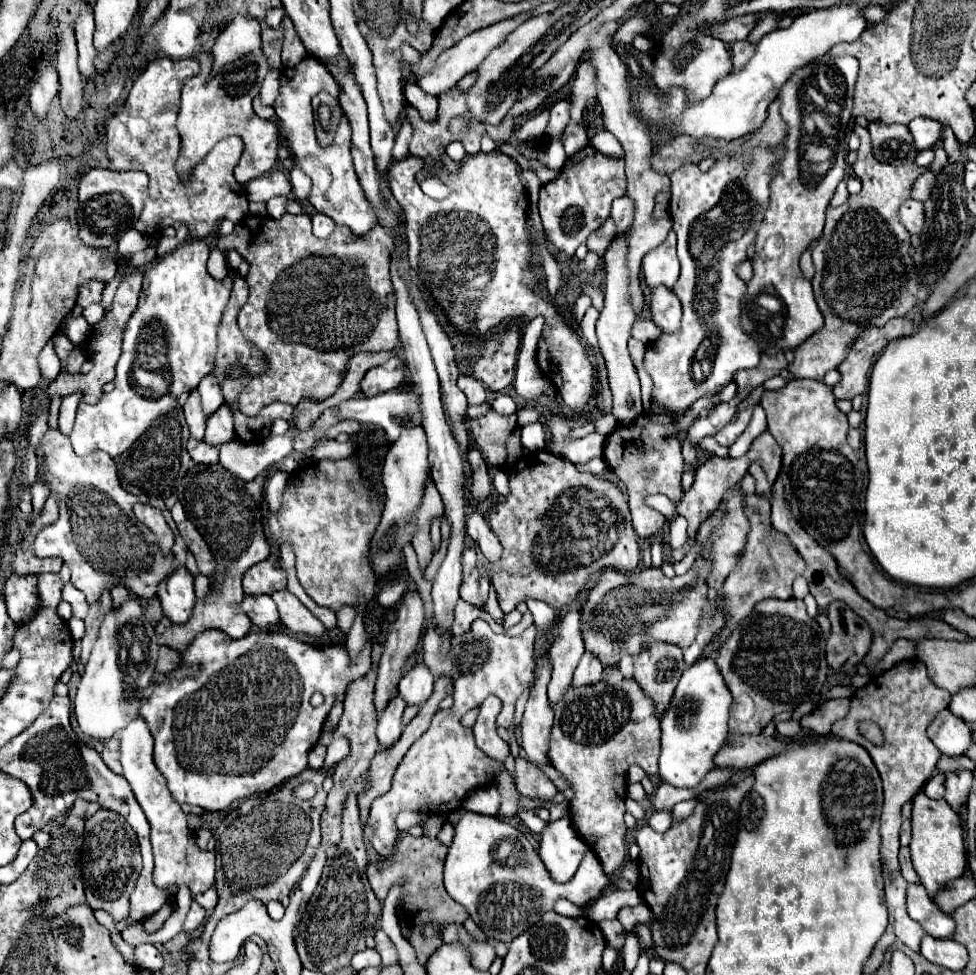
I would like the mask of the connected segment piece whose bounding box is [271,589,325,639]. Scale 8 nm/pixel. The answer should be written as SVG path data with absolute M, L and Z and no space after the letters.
M285 589L275 591L275 593L271 593L271 599L277 603L281 621L291 633L309 635L313 639L323 637L323 633L325 633L323 623L315 615L311 615L311 611L289 591L285 591Z

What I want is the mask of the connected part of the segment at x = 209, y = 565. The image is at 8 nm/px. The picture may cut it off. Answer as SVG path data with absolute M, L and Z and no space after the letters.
M183 521L183 523L179 525L179 533L181 533L181 537L185 539L187 547L191 549L191 553L195 555L195 561L197 561L197 569L199 569L199 573L211 577L213 571L215 571L215 563L213 563L213 555L211 555L207 543L203 541L201 533L193 527L191 521Z

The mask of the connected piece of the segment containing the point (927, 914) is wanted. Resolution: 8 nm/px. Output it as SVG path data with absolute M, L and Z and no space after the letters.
M911 883L907 887L907 913L921 923L921 927L937 937L937 939L947 939L953 935L955 931L955 923L951 919L951 915L945 915L935 903L933 899L929 899L927 891L923 885L915 885Z

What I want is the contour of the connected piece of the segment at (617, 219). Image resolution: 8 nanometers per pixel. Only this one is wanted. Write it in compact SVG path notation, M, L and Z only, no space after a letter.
M627 195L613 201L611 219L617 227L617 233L625 233L629 229L629 223L633 221L633 201Z

